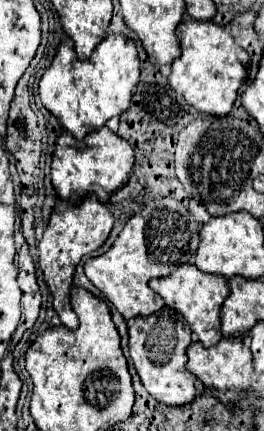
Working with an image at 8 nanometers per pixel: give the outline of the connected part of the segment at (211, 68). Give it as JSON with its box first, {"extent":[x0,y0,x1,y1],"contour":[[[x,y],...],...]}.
{"extent":[170,18,248,116],"contour":[[[186,18],[178,26],[178,40],[182,56],[172,62],[170,86],[174,92],[184,96],[184,100],[210,116],[226,116],[238,96],[238,88],[246,78],[248,52],[234,42],[226,28],[214,22],[198,22]]]}

